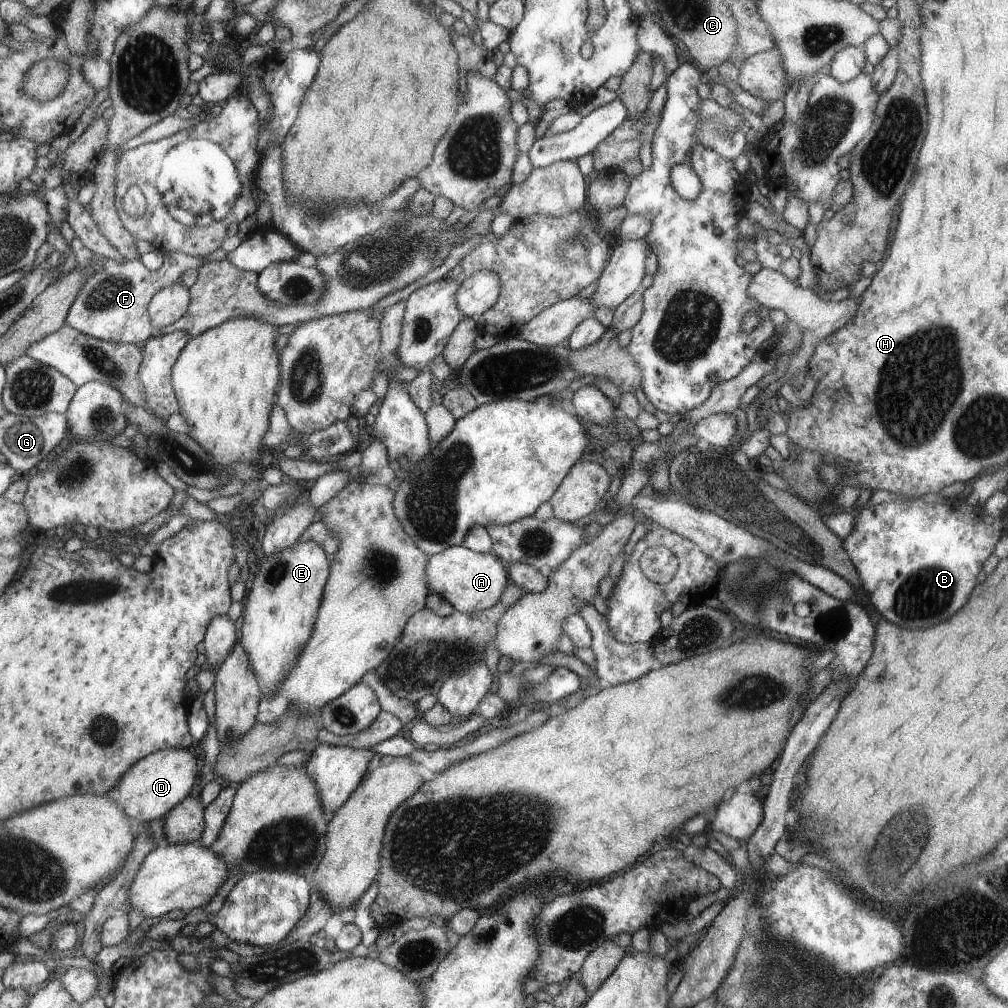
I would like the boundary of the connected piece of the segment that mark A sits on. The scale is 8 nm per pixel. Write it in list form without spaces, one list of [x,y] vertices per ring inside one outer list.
[[[454,545],[442,553],[429,556],[427,581],[431,592],[442,595],[461,613],[475,613],[492,608],[503,598],[508,584],[508,573],[502,559],[491,552],[479,553],[462,545]]]

